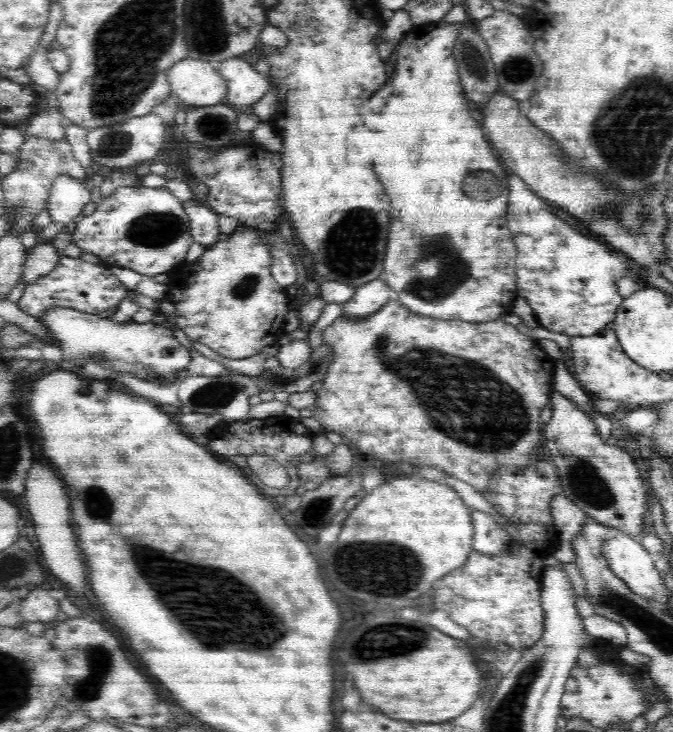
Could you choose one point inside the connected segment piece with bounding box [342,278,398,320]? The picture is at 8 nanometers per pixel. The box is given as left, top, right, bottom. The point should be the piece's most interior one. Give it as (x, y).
(369, 298)

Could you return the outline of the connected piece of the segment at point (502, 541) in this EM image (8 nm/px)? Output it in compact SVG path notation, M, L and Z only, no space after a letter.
M471 509L474 525L472 548L480 554L504 556L512 544L512 536L490 516L480 510Z

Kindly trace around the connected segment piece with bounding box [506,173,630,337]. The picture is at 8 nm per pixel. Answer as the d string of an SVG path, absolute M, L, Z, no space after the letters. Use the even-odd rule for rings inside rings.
M509 173L506 181L509 186L507 225L517 249L516 293L525 298L533 308L540 327L558 332L558 334L566 334L569 337L596 334L598 330L602 330L608 322L616 318L616 312L625 299L618 292L616 282L620 278L626 278L626 270L630 270L627 256L607 248L606 244L597 238L582 236L566 221L556 217L545 199L540 198L522 178Z

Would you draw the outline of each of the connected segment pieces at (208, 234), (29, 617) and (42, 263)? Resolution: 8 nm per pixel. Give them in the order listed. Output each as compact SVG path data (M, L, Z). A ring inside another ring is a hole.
M194 199L183 201L183 207L189 218L194 243L204 247L212 247L219 242L219 214L210 209L204 200Z
M36 585L28 593L20 608L20 618L22 622L42 622L54 621L61 617L59 601L54 596L48 595L47 586Z
M38 243L28 251L21 274L22 282L25 286L34 284L42 276L50 274L56 268L59 260L60 256L52 244Z

